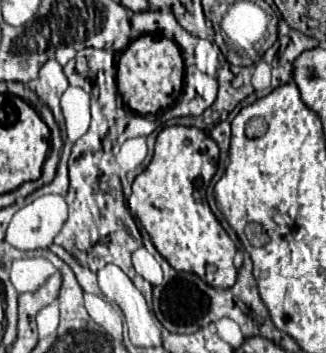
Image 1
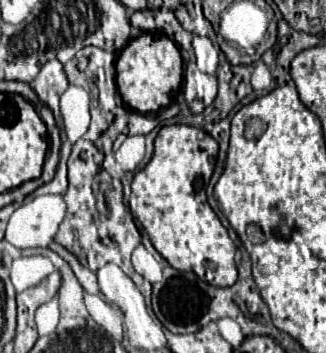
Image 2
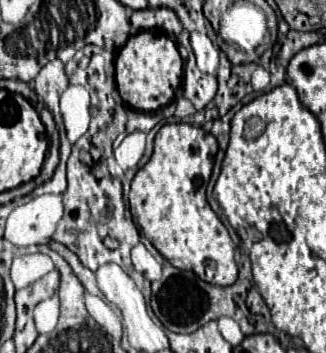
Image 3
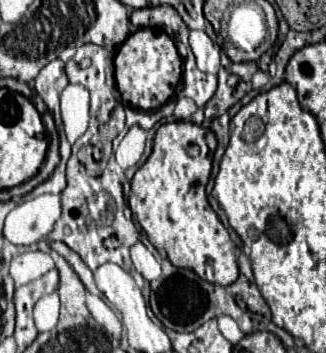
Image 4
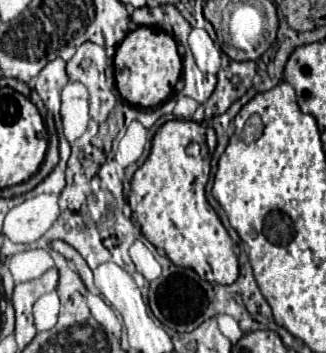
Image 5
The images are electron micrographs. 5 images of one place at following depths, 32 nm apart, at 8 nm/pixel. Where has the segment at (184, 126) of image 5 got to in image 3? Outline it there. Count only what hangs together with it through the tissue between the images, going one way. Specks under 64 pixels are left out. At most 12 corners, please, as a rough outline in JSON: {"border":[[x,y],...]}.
{"border":[[166,124],[130,192],[152,246],[214,286],[238,278],[206,200],[216,138]]}

